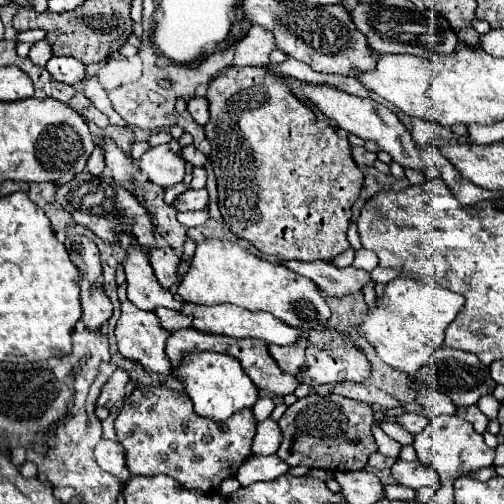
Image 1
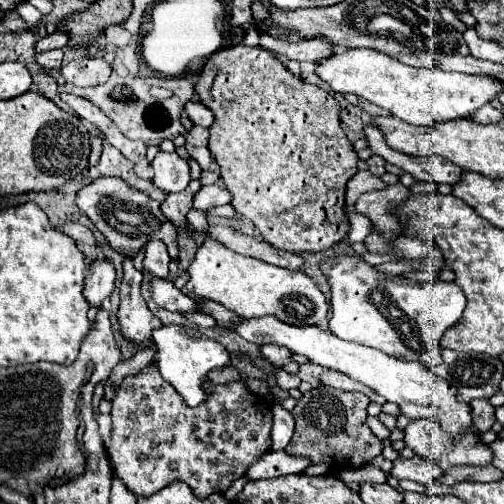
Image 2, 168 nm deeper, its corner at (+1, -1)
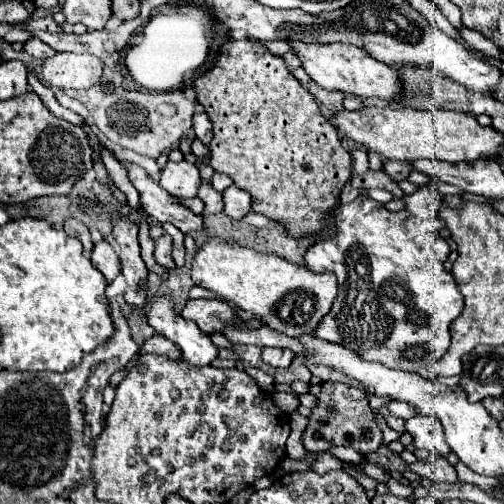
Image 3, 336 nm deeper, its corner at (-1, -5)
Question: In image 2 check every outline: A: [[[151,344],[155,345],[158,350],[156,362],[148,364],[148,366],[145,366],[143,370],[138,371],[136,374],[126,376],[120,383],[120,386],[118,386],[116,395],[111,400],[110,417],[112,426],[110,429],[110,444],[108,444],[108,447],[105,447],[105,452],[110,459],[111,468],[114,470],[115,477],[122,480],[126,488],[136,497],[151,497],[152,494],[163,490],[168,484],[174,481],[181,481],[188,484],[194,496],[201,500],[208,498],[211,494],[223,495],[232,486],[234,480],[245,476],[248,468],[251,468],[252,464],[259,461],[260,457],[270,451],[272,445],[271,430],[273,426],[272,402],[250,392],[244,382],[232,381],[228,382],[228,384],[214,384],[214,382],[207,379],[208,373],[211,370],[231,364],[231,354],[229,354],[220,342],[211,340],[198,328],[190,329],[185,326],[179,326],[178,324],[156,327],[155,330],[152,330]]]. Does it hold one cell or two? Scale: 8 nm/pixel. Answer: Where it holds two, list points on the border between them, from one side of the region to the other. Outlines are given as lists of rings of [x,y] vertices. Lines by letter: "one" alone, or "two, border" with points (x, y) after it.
A: two, border (156, 362), (160, 376), (190, 406), (195, 406), (206, 396), (201, 387), (206, 379)

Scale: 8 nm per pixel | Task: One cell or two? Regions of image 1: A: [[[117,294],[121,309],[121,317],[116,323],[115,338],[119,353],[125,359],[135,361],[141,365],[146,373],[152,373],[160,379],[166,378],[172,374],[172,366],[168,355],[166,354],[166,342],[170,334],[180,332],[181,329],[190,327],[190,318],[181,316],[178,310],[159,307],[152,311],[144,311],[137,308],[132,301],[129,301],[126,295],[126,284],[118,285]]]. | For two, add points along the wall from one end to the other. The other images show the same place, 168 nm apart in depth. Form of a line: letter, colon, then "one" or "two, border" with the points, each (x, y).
A: two, border (151, 312), (157, 318), (158, 323), (169, 334)

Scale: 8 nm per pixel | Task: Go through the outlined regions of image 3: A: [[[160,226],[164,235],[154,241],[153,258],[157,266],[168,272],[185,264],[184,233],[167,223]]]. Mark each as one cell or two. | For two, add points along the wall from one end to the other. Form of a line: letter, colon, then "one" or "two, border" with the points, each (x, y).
A: two, border (164, 235), (167, 234), (171, 238), (170, 255), (175, 266)

